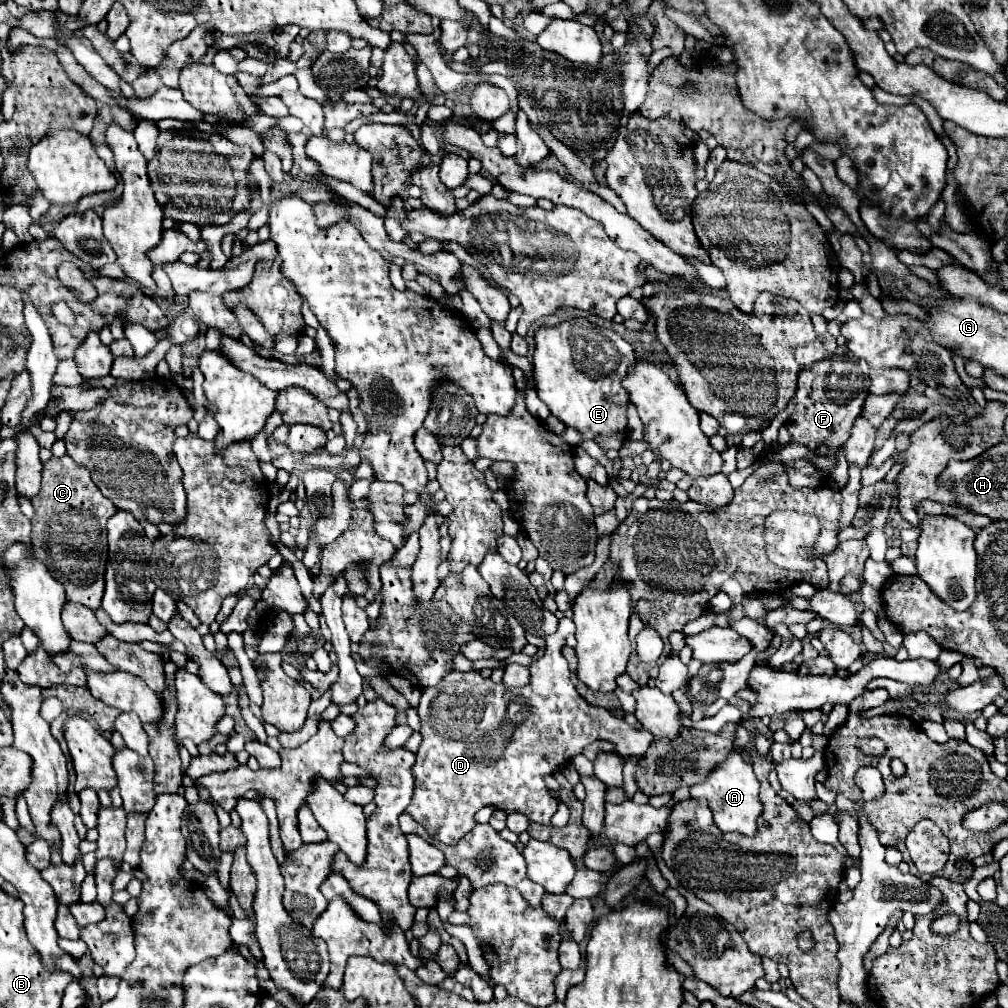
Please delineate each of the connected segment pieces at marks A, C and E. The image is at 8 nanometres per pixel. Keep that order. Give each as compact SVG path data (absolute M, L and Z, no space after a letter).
M733 751L721 761L713 771L709 771L703 783L697 783L689 789L691 797L705 797L709 801L709 809L713 811L715 825L721 831L737 831L743 835L755 835L757 831L757 817L761 815L761 801L759 801L759 781L753 773L753 763L745 759L741 753Z
M69 455L51 457L43 463L41 491L31 501L35 517L31 519L31 541L35 559L47 563L47 569L55 575L61 573L77 589L69 589L67 599L81 603L93 611L101 607L103 575L107 563L107 531L105 523L115 515L115 505L101 495L91 481L91 473L77 465Z
M569 319L557 327L539 329L535 335L535 353L533 353L533 377L537 381L537 395L547 403L553 417L563 421L567 427L577 429L583 439L599 439L603 451L621 449L627 437L627 391L623 391L623 377L635 363L633 347L619 337L613 329L597 327L587 319Z

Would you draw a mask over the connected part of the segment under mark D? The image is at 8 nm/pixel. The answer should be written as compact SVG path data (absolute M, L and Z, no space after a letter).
M563 617L559 621L559 629L555 635L547 635L545 655L533 661L531 665L531 681L521 689L507 689L503 683L493 683L491 679L481 677L477 671L451 671L447 673L439 685L425 687L421 695L421 703L417 707L421 719L421 735L423 741L419 751L415 753L415 791L407 813L417 819L419 825L427 829L431 837L445 845L455 845L467 831L475 827L473 815L485 807L495 805L499 809L507 809L507 813L523 813L527 819L547 825L557 811L557 801L549 795L549 789L543 781L545 773L553 773L563 763L569 763L571 757L579 755L583 747L597 739L611 741L621 755L643 755L651 745L653 737L641 729L633 729L623 719L613 717L609 711L601 707L593 707L575 691L571 683L571 671L567 659L561 655L565 645L565 637L575 631L571 619Z

